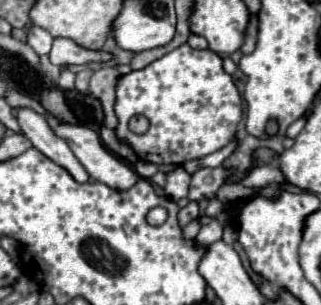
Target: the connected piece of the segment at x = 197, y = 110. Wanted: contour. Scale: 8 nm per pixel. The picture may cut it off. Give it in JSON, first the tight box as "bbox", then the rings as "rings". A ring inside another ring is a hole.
{"bbox":[114,44,244,166],"rings":[[[182,44],[142,70],[120,76],[114,112],[118,118],[118,126],[114,128],[116,138],[128,144],[140,160],[166,166],[202,158],[230,144],[244,108],[232,76],[222,68],[222,58],[212,50],[194,50]],[[134,114],[150,120],[146,134],[130,132],[128,120]]]}

